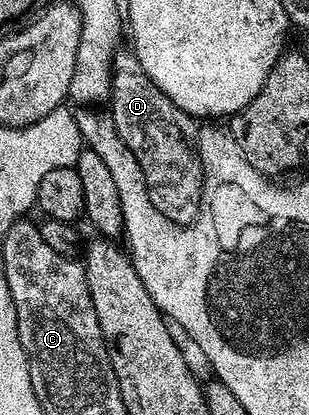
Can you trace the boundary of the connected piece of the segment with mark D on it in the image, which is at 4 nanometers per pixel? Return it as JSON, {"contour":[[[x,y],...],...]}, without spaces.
{"contour":[[[129,49],[118,50],[113,56],[107,107],[119,137],[142,167],[152,204],[173,223],[192,223],[200,213],[201,187],[204,185],[204,169],[194,143],[194,116],[179,109],[171,97],[157,88]]]}

